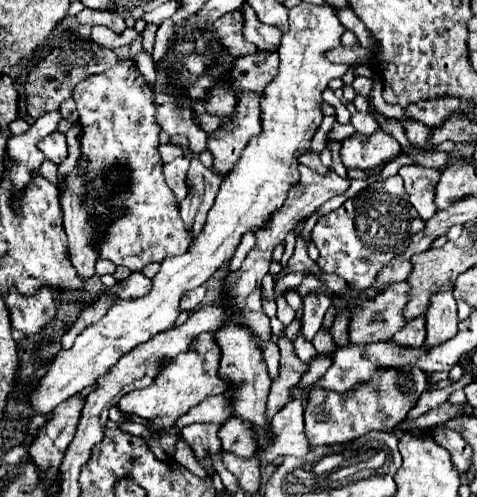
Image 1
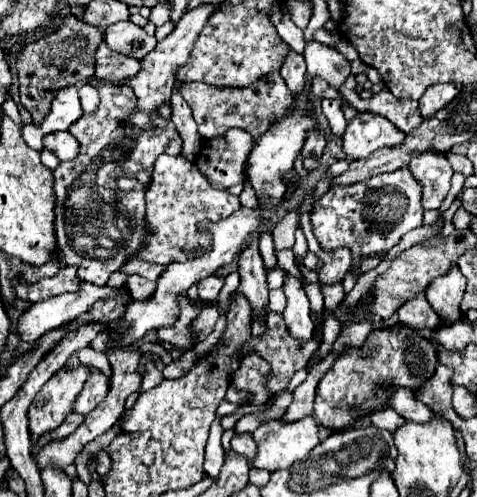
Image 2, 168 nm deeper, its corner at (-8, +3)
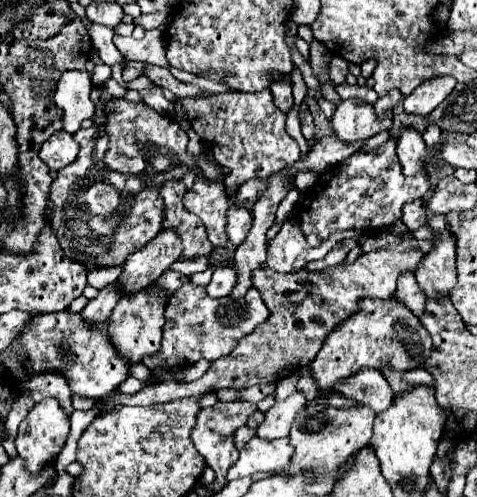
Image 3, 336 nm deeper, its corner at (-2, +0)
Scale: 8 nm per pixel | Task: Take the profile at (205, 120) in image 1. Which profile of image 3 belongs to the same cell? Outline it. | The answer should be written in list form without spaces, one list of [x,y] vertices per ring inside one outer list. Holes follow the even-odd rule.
[[[268,89],[258,93],[218,93],[214,97],[202,97],[202,101],[178,101],[184,105],[188,121],[192,129],[202,137],[204,147],[212,153],[216,163],[228,169],[230,185],[240,187],[250,179],[266,179],[272,173],[284,169],[286,165],[292,165],[300,157],[298,143],[284,129],[286,115],[272,103],[272,93]]]

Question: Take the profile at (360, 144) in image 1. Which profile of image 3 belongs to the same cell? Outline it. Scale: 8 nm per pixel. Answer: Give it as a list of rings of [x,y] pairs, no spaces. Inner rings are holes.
[[[342,99],[332,117],[332,129],[342,141],[370,139],[372,135],[390,127],[392,127],[390,111],[380,119],[374,111],[374,105],[358,99]]]

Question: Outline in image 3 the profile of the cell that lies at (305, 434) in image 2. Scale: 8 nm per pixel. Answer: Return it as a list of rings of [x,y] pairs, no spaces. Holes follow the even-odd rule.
[[[254,437],[246,447],[240,451],[240,459],[236,465],[230,467],[226,481],[254,475],[258,471],[264,473],[278,473],[286,467],[286,461],[290,461],[290,443],[286,439],[278,441],[262,441]]]

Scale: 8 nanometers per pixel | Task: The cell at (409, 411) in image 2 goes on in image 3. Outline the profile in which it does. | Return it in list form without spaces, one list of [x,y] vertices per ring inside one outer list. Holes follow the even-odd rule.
[[[362,367],[358,375],[338,381],[334,391],[346,399],[354,399],[358,403],[370,405],[376,413],[386,411],[394,397],[388,381],[382,377],[378,369],[372,369],[372,367]]]

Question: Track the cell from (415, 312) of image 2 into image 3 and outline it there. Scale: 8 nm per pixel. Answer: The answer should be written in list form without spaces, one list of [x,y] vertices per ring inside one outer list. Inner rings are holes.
[[[404,271],[398,277],[398,285],[396,285],[394,297],[398,297],[398,301],[402,301],[408,309],[412,309],[414,315],[418,315],[418,317],[422,315],[422,309],[424,309],[424,303],[426,303],[426,295],[418,287],[412,271]]]

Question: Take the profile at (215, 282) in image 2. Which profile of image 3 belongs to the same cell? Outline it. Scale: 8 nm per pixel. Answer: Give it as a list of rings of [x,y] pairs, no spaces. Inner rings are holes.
[[[220,267],[220,269],[214,269],[212,281],[208,283],[206,291],[214,299],[228,297],[232,293],[234,285],[236,285],[236,269],[234,267]]]

